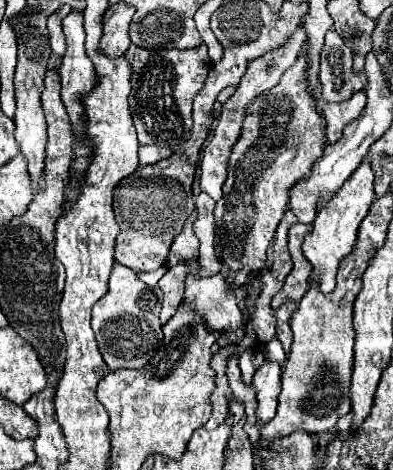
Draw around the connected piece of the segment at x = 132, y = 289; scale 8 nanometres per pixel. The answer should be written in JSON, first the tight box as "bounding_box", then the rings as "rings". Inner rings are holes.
{"bounding_box":[92,263,162,371],"rings":[[[114,263],[108,287],[108,293],[92,309],[92,329],[96,333],[100,353],[110,371],[140,369],[156,355],[162,343],[162,325],[158,319],[162,309],[162,289],[148,287],[132,269],[120,263]]]}

